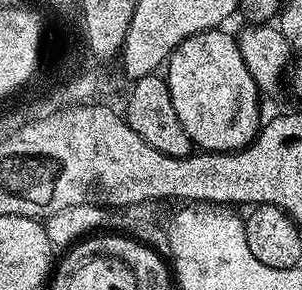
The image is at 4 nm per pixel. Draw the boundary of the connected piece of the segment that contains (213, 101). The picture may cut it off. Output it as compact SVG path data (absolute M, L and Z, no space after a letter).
M223 28L207 29L205 33L186 38L168 56L166 62L170 103L174 105L178 123L182 123L186 135L190 135L192 144L197 150L210 153L235 153L238 149L244 149L256 140L256 135L262 128L261 90L257 89L256 81L250 75L250 71L246 71L246 61L242 59L239 40L233 34L231 37L224 32Z

